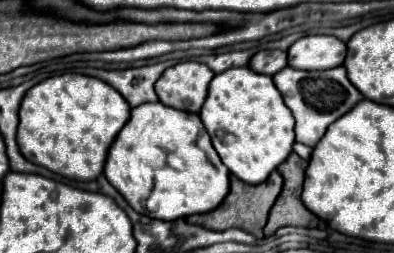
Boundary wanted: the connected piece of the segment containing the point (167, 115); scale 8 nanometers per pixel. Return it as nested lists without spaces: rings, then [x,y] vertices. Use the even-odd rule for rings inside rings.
[[[144,103],[132,109],[128,123],[116,135],[110,147],[104,175],[138,213],[148,213],[162,221],[214,211],[228,195],[228,169],[214,149],[200,117],[196,113],[184,113],[166,107],[162,103]]]

